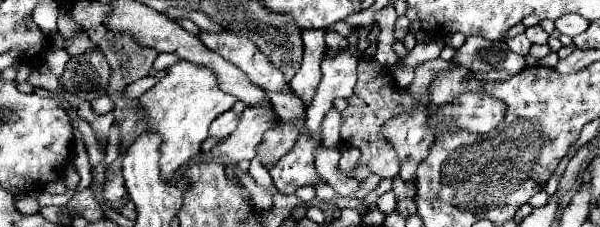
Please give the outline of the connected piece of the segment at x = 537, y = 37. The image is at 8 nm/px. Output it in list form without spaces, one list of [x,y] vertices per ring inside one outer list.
[[[535,25],[535,27],[529,27],[529,29],[525,29],[525,35],[529,37],[529,41],[531,43],[547,43],[547,39],[549,39],[549,35],[541,29],[541,25]]]

